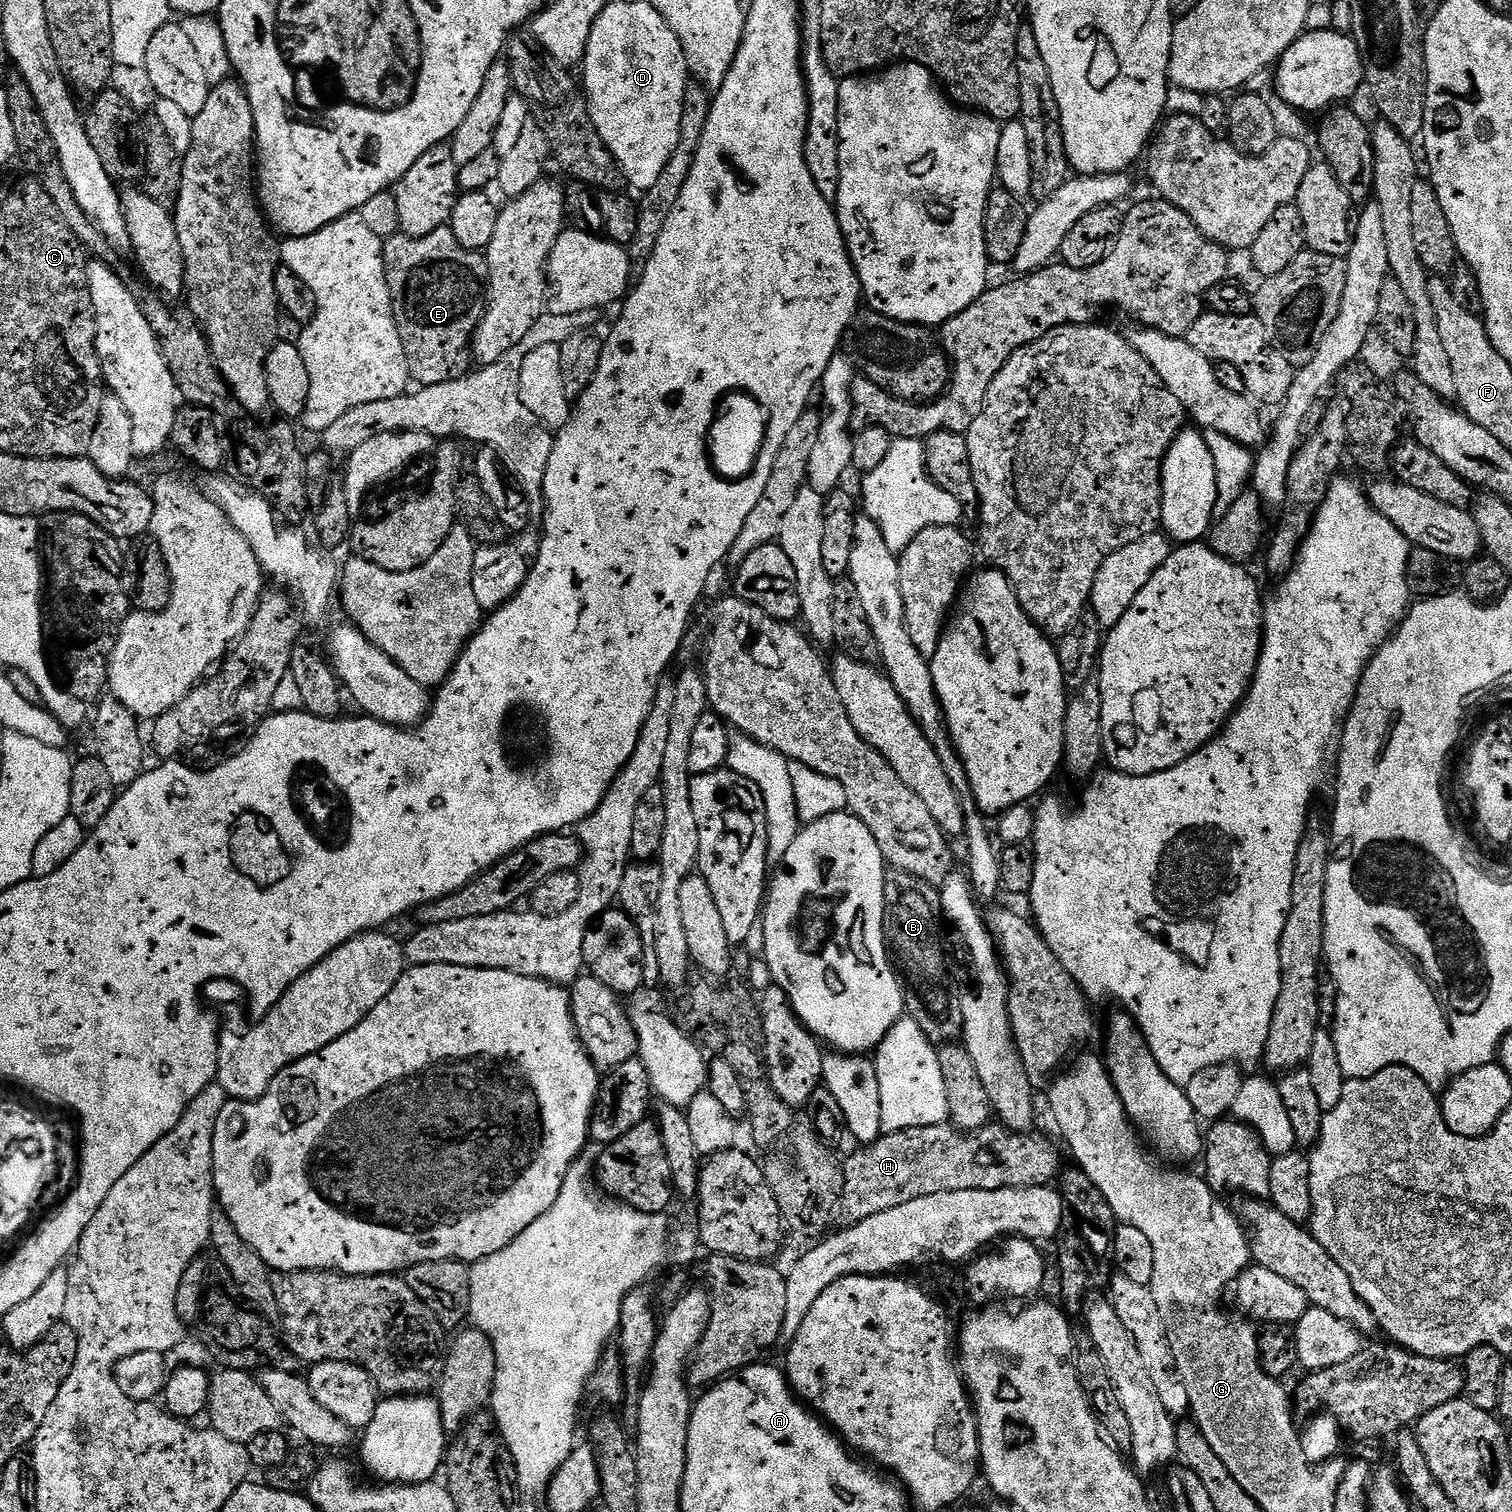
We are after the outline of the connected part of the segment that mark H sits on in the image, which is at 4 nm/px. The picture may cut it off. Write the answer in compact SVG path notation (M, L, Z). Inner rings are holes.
M945 1122L943 1124L935 1124L934 1126L918 1126L917 1128L911 1128L910 1130L902 1130L901 1132L884 1132L877 1138L876 1141L872 1144L866 1144L860 1147L857 1147L855 1150L856 1153L853 1154L852 1157L849 1158L848 1161L843 1161L842 1171L844 1174L844 1190L842 1193L842 1212L844 1208L844 1212L849 1217L847 1218L849 1221L855 1222L857 1220L865 1220L866 1218L870 1218L874 1214L882 1214L882 1210L894 1210L894 1206L902 1206L905 1202L914 1202L914 1198L926 1198L930 1194L942 1194L943 1192L953 1192L954 1190L1002 1190L1003 1188L1043 1188L1045 1186L1051 1185L1053 1181L1060 1176L1062 1171L1062 1163L1060 1164L1060 1152L1055 1148L1054 1145L1051 1144L1050 1141L1047 1140L1044 1136L1032 1136L1033 1134L1025 1134L1022 1132L1014 1132L1004 1127L1003 1124L999 1122L990 1122L986 1126L982 1126L978 1130L974 1130L973 1132L962 1132L958 1128L953 1128L951 1123Z

